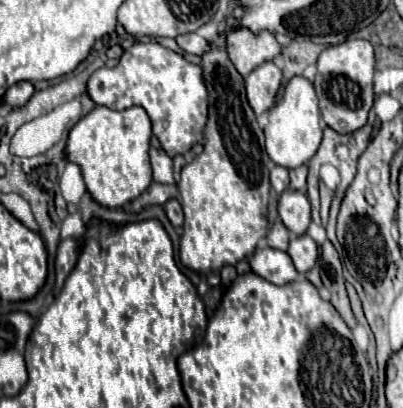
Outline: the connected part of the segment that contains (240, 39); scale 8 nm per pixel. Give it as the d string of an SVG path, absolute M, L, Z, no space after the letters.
M235 26L227 34L227 54L237 72L247 76L259 64L275 60L281 54L281 46L267 30L251 32L245 26Z

